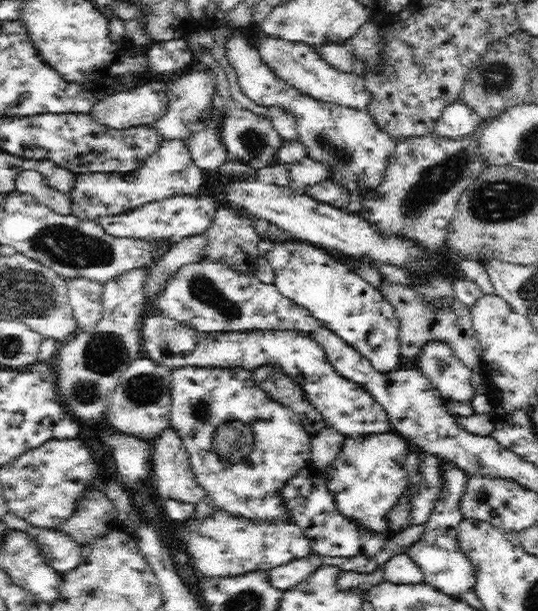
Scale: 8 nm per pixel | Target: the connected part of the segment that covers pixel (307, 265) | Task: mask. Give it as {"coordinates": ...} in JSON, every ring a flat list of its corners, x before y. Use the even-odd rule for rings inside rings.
{"coordinates":[[307,242,275,243,267,260,275,271,274,284,281,295,309,310,322,327,333,331,365,356,377,371,395,371,401,365,401,325,393,306,367,279,351,272,335,255]]}

